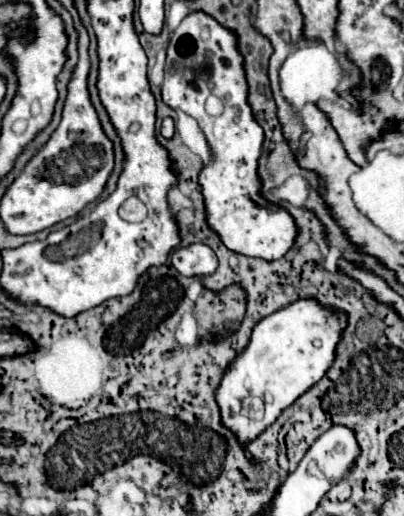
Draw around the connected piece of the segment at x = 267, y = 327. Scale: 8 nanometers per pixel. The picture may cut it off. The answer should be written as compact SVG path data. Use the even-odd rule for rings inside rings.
M316 299L294 301L288 307L264 317L254 327L248 347L224 373L216 393L222 423L238 435L242 445L258 437L276 421L282 409L292 405L302 393L324 377L336 357L336 345L346 327L348 315L344 311L324 307ZM256 401L262 403L260 411L254 405Z

